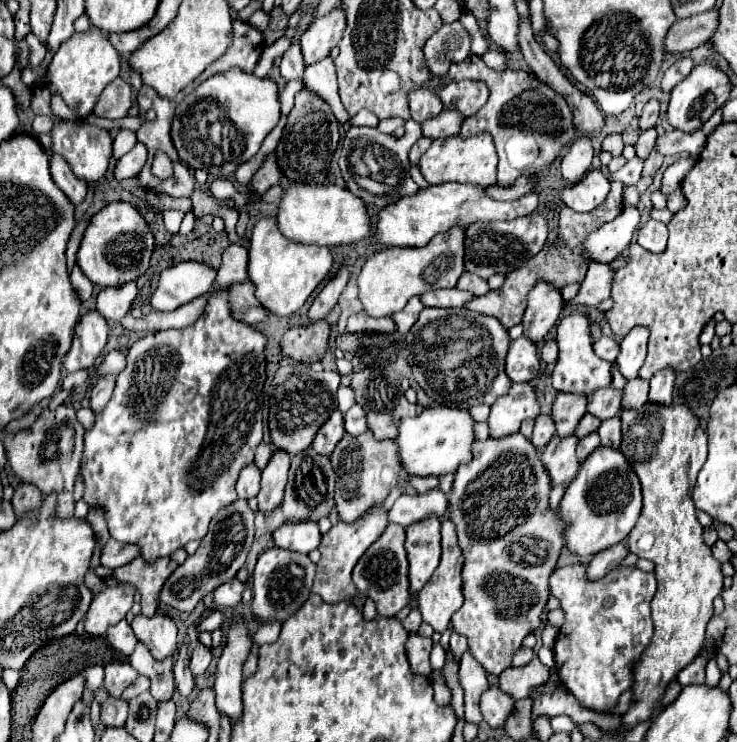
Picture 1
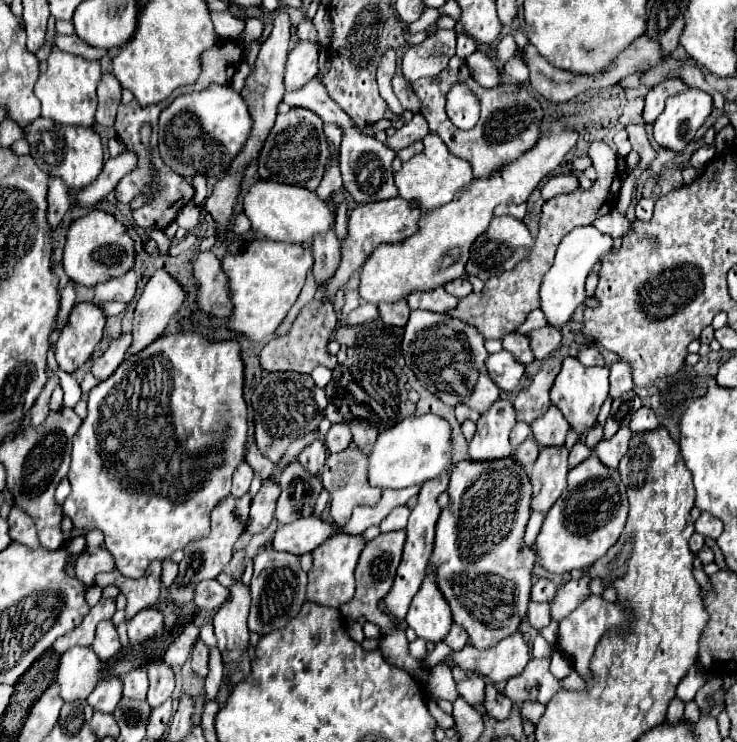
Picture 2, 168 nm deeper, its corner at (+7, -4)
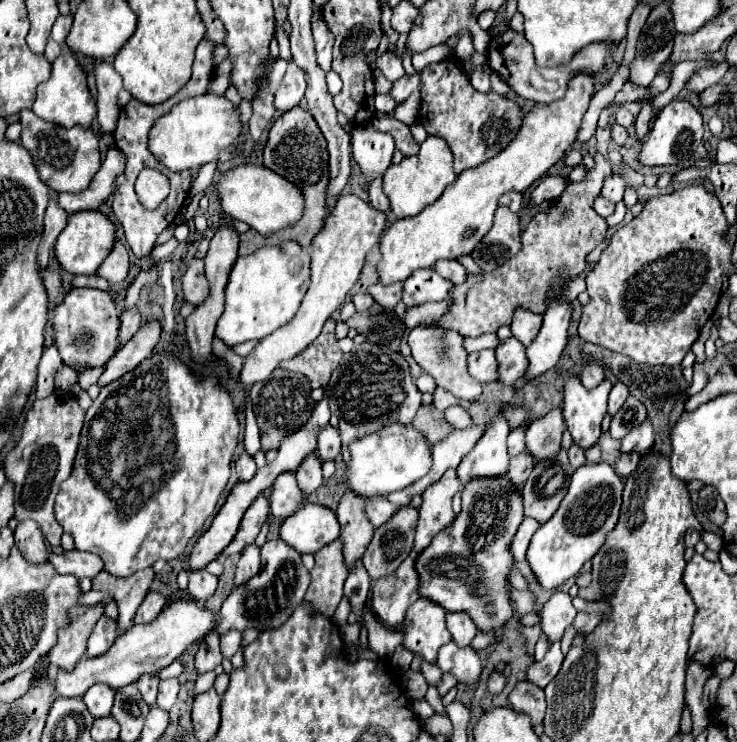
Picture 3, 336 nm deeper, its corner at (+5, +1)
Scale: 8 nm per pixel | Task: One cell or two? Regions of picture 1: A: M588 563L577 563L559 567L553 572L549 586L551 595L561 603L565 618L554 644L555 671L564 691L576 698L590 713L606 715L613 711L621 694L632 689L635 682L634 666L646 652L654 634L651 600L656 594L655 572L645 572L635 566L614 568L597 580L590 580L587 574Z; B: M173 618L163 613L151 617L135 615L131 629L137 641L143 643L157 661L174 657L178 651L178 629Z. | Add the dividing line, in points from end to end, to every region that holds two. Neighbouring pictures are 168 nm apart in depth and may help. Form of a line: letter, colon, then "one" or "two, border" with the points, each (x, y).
A: one
B: one

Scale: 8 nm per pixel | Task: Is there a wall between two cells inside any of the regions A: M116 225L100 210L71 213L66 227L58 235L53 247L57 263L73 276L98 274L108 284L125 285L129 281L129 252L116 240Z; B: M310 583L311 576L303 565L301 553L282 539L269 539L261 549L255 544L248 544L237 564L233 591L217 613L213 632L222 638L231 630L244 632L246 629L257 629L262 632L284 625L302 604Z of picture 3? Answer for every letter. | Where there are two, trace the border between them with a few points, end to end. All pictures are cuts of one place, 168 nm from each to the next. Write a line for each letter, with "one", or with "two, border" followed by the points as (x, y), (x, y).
A: two, border (117, 241), (96, 270), (97, 273)
B: two, border (261, 549), (259, 571), (244, 584), (233, 588)

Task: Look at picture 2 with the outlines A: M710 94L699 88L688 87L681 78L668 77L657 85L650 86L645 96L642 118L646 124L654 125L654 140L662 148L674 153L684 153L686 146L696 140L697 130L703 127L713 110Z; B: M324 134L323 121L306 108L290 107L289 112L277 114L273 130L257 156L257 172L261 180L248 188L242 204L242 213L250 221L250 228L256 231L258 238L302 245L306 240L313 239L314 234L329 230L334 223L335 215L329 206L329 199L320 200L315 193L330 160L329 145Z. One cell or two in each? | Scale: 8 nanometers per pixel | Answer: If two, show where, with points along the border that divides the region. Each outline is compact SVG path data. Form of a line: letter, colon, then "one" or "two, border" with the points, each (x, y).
A: two, border (688, 88), (671, 95), (664, 102), (663, 110), (653, 123)
B: two, border (261, 180), (270, 179), (314, 191)

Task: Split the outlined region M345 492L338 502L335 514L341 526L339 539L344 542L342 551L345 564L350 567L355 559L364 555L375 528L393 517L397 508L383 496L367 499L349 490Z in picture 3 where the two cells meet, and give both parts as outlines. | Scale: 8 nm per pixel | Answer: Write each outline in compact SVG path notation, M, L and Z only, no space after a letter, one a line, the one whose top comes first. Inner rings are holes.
M349 490L345 492L338 502L335 514L341 526L339 539L344 542L342 551L345 564L350 567L355 559L364 555L367 545L372 541L375 527L365 514L365 504L368 499L357 496L357 493Z
M383 496L371 497L365 504L365 514L375 528L384 525L396 511L396 505Z

